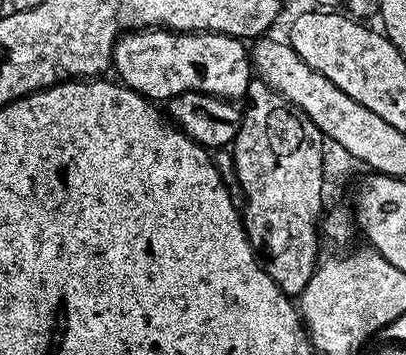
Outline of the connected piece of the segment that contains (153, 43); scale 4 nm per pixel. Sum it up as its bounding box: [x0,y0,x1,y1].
[112,29,254,101]

